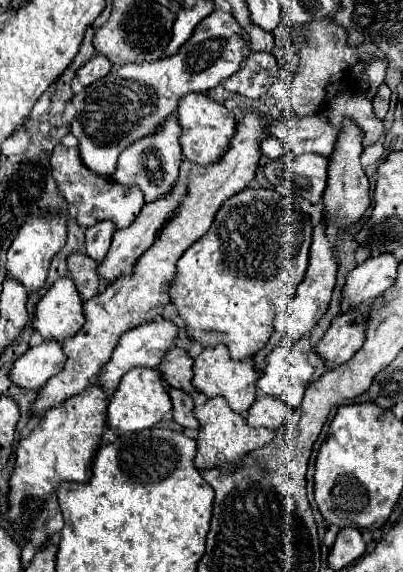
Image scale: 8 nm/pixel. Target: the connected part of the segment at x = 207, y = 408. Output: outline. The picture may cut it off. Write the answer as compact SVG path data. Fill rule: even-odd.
M223 397L207 399L203 405L195 407L195 417L201 423L199 437L197 437L197 457L195 457L195 467L199 467L199 469L233 465L247 451L269 445L277 437L277 431L271 431L265 427L251 427L243 415L239 415L239 413L231 411L231 407L227 407L227 401Z

